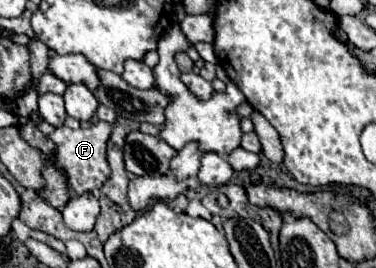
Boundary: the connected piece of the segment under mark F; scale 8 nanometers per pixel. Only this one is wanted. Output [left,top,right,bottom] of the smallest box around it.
[47,121,113,197]

